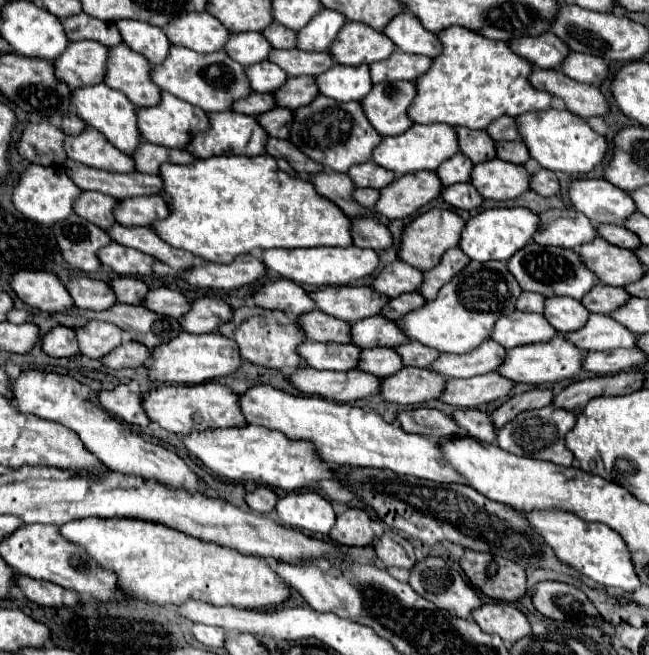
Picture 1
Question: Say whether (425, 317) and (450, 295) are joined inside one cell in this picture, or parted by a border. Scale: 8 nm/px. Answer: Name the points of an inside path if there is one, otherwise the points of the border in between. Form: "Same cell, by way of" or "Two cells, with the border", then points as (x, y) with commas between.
Same cell, by way of (445, 301)

